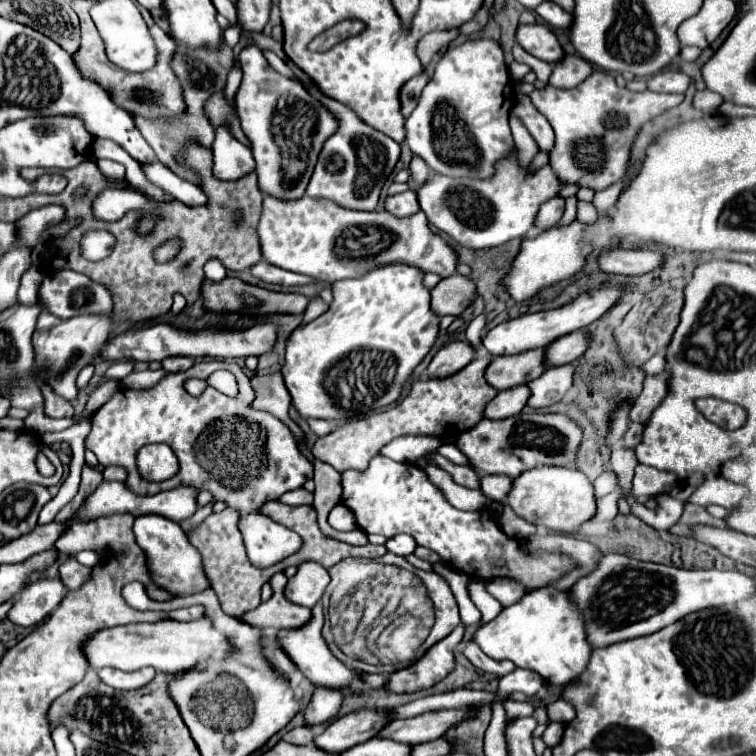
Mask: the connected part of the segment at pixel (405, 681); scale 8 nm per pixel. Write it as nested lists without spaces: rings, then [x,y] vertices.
[[[460,624],[458,628],[454,628],[454,632],[450,632],[450,636],[446,636],[444,640],[434,644],[412,666],[390,674],[388,690],[416,692],[416,690],[430,688],[436,682],[444,680],[454,670],[454,648],[462,642],[464,632],[466,632],[466,628],[464,628],[464,624]]]

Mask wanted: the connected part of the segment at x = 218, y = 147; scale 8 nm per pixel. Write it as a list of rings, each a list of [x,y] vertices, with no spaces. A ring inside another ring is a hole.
[[[228,124],[216,128],[212,152],[214,152],[214,176],[220,180],[238,180],[254,170],[254,158],[250,148],[234,138]]]

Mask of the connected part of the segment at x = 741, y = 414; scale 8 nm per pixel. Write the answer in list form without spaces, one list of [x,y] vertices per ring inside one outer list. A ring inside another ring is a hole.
[[[698,398],[696,408],[714,424],[726,430],[738,430],[746,424],[746,410],[738,404],[730,404],[716,398]]]

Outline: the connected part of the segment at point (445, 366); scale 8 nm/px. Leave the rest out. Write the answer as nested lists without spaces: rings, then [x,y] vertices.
[[[450,342],[436,352],[426,368],[428,378],[446,378],[462,370],[474,358],[474,350],[466,342]]]

